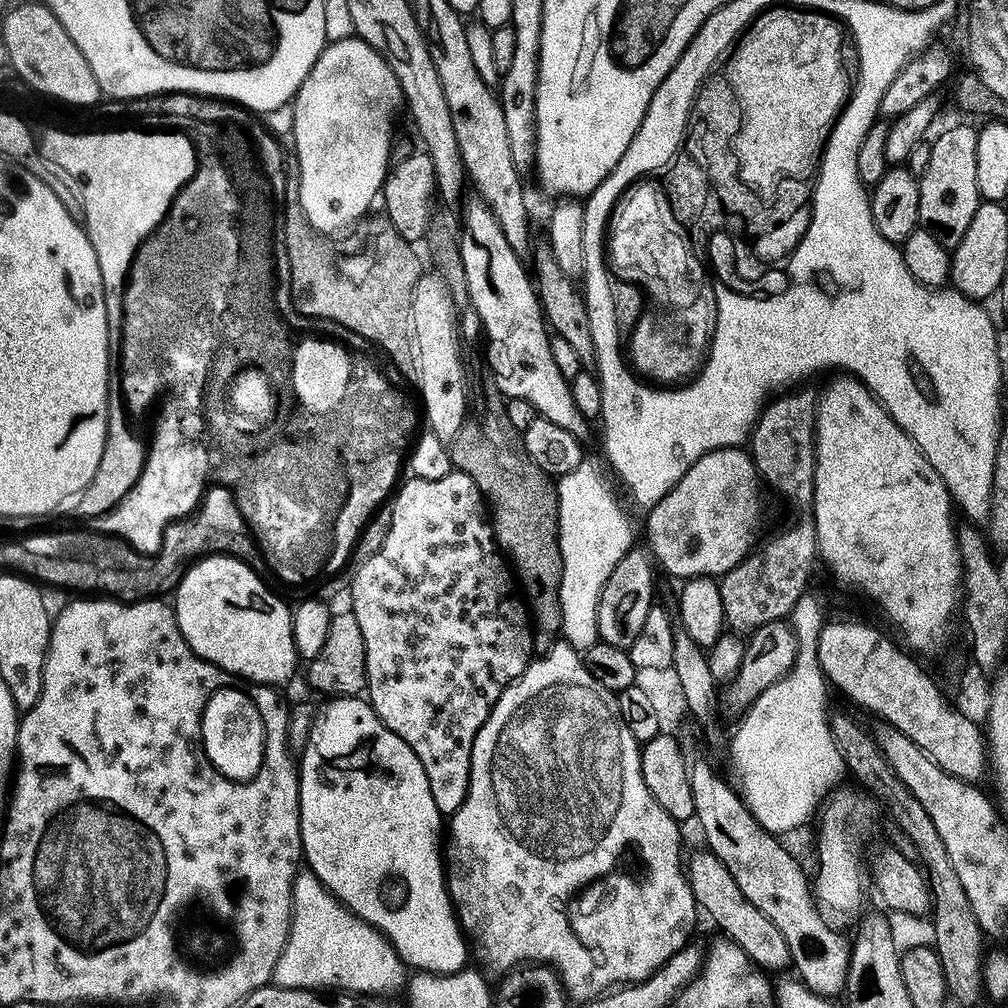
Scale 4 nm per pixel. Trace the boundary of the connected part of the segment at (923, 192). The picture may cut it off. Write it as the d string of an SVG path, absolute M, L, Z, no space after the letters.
M956 124L953 128L938 133L936 140L931 141L930 163L918 178L920 181L920 197L918 198L920 224L927 232L934 234L934 238L938 238L942 246L950 250L955 248L958 242L962 242L962 234L966 234L966 226L970 226L970 218L974 218L978 206L982 203L978 190L978 138L976 134L977 129L971 128L968 124Z

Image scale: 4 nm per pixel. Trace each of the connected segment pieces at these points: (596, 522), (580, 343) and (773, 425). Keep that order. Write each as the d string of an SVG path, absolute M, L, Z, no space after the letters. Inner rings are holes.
M589 466L559 477L556 484L556 496L560 499L560 553L562 554L562 582L560 583L560 601L562 602L562 636L577 650L594 646L600 640L598 634L598 598L610 570L633 547L632 524L626 513L620 509L618 501L612 497L604 480Z
M547 239L533 243L530 248L532 256L531 267L534 269L534 283L540 298L540 307L544 310L547 327L564 339L564 344L581 360L583 367L588 370L596 367L596 351L594 338L590 334L590 318L588 307L584 305L584 298L577 283L566 274L562 274L562 266L558 266L558 258L554 258L554 250ZM536 267L536 272L535 268ZM576 284L576 286L575 286ZM556 331L556 332L555 332Z
M796 390L785 391L763 405L750 433L750 455L761 481L767 487L769 484L778 495L785 496L800 511L800 517L789 528L782 529L777 536L749 552L734 570L719 577L724 622L737 634L751 634L766 626L766 622L784 620L794 602L809 591L808 579L812 576L812 567L818 564L816 522L812 510L816 405L813 397L792 391Z

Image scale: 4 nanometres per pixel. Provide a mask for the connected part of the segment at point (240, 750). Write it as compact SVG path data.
M234 676L228 682L222 682L222 692L208 700L207 716L201 720L203 746L211 764L221 774L231 780L248 780L258 772L262 760L262 730L266 728L266 720L262 710L248 690L246 680L234 682Z

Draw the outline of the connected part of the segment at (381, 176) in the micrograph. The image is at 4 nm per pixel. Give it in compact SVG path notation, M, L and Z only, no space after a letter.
M357 36L329 41L293 97L291 135L299 174L296 202L309 227L325 239L336 240L351 231L354 222L367 212L374 198L383 191L392 160L389 158L392 120L403 104L400 83L384 56Z

